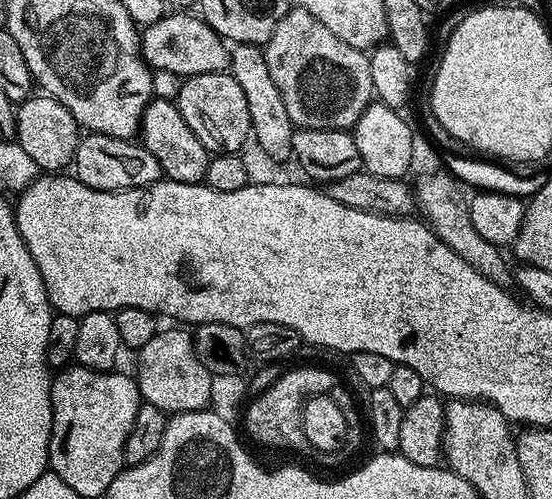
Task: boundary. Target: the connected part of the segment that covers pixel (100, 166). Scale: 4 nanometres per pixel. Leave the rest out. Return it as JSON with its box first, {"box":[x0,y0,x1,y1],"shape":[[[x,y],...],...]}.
{"box":[71,132,163,192],"shape":[[[89,132],[78,139],[71,172],[79,182],[104,192],[122,192],[128,188],[151,186],[163,176],[155,154],[151,154],[151,150],[147,150],[144,144],[136,139],[124,140],[98,132]]]}

